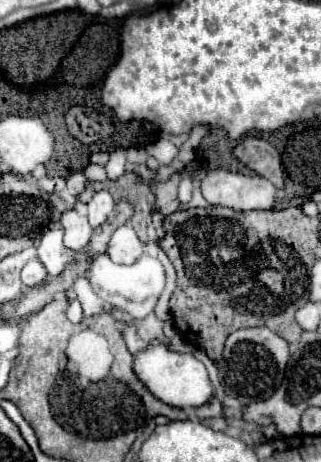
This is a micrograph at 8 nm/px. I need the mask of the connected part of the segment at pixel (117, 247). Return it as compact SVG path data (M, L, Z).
M120 225L110 237L106 253L114 263L128 265L128 263L134 263L144 253L144 245L130 225Z

